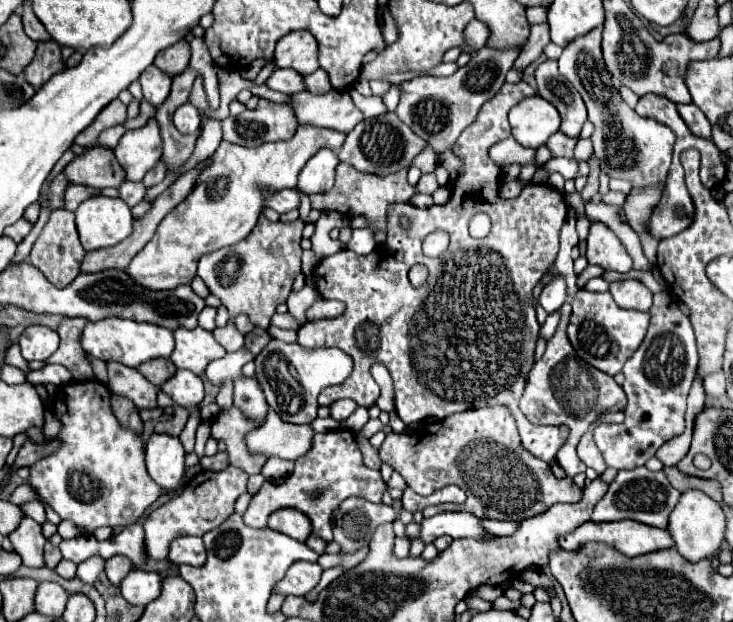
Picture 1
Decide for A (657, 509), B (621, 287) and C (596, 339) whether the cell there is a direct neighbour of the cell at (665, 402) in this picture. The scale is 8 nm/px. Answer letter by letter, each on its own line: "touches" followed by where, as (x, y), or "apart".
A: touches (630, 469)
B: touches (652, 302)
C: touches (641, 340)

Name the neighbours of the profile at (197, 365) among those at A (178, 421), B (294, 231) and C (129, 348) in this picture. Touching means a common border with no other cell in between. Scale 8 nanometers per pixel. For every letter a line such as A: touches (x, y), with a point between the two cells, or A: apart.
A: apart
B: touches (219, 342)
C: touches (174, 344)

